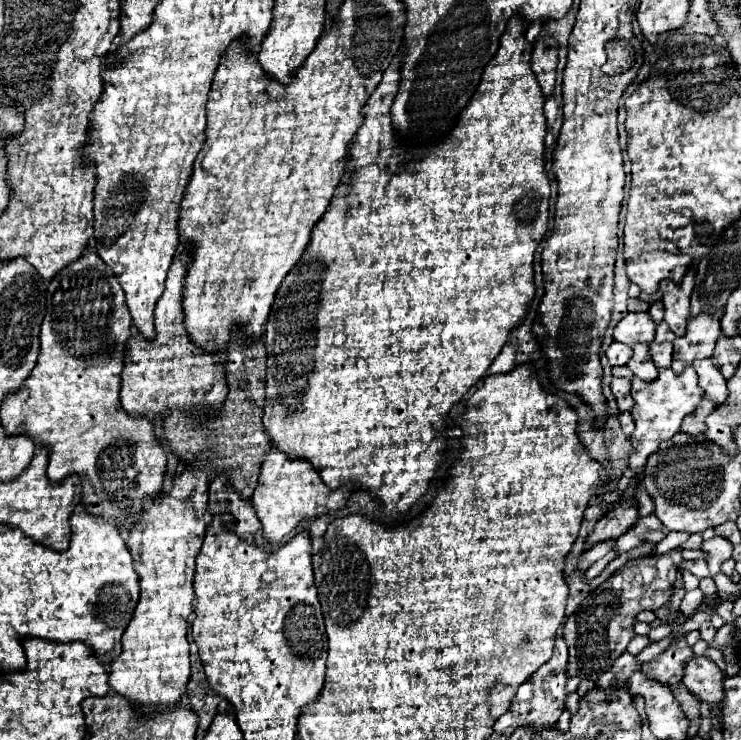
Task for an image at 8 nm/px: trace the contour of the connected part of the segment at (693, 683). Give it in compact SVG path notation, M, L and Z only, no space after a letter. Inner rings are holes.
M705 656L689 660L685 666L685 686L687 690L701 702L707 702L711 706L721 706L725 698L723 690L723 670L719 670L713 662L709 662Z

